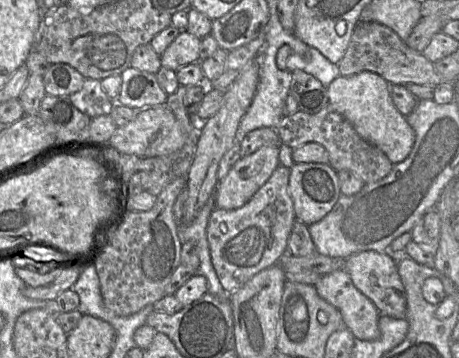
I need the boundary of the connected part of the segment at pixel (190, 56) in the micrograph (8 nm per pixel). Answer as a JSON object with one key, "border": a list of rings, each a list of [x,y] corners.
{"border":[[[181,31],[160,55],[161,66],[177,71],[183,66],[200,62],[201,39],[188,31]]]}

